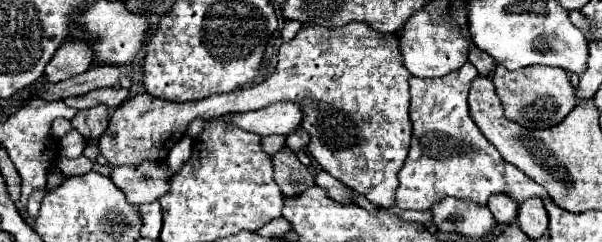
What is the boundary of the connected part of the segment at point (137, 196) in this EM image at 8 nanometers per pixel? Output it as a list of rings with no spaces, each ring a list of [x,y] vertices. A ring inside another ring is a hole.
[[[144,160],[134,166],[114,166],[110,178],[130,204],[140,206],[160,200],[170,190],[172,172],[166,162]]]

